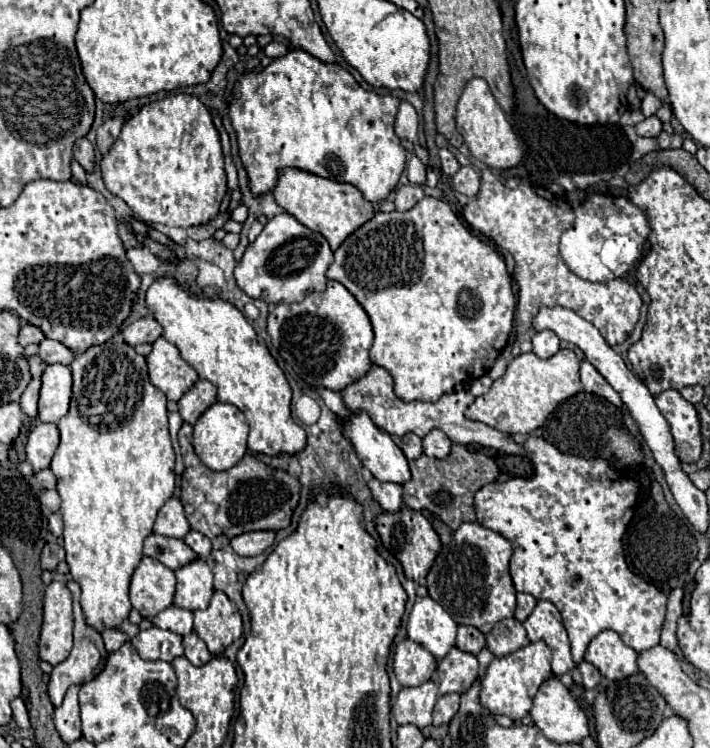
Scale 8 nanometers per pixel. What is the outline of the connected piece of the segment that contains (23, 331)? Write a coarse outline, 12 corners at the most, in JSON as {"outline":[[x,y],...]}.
{"outline":[[34,325],[20,327],[18,343],[22,347],[40,343],[42,331]]}

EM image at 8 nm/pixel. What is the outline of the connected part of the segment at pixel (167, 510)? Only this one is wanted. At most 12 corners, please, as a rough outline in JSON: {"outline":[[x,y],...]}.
{"outline":[[178,497],[158,511],[154,533],[182,539],[190,531]]}

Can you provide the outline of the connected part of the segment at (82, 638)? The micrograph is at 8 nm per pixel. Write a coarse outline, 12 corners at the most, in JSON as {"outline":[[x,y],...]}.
{"outline":[[78,583],[74,599],[74,647],[50,673],[54,707],[70,685],[92,681],[106,665],[102,633],[86,623]]}

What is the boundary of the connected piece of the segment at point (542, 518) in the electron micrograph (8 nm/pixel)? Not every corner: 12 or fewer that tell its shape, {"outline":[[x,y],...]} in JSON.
{"outline":[[524,441],[532,477],[474,493],[516,591],[558,607],[574,663],[656,647],[668,595],[628,569],[640,481]]}

